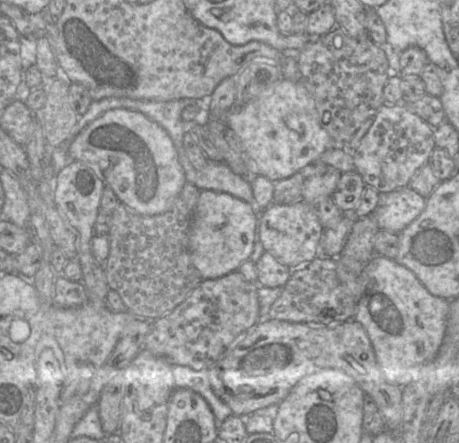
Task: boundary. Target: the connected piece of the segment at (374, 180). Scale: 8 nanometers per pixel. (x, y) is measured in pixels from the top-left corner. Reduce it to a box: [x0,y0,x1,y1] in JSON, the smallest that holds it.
[352,104,435,193]

